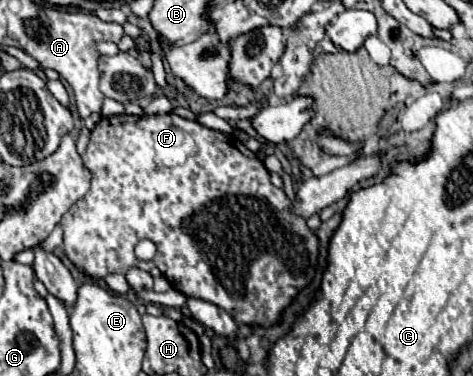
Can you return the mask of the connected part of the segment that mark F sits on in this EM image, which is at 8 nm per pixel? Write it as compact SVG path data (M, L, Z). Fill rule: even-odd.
M124 113L124 115L114 115L114 117L102 117L96 123L96 127L92 129L92 135L90 135L88 149L82 155L82 161L84 161L84 167L92 173L90 191L82 199L78 199L78 203L74 203L74 207L70 207L70 211L62 217L60 225L64 229L64 251L66 251L66 255L84 273L88 273L92 277L106 277L108 273L126 273L130 267L138 267L145 271L158 267L162 271L162 275L178 291L186 293L188 297L198 297L198 299L204 299L204 301L210 301L210 303L222 307L226 313L230 313L236 319L236 323L264 325L264 327L276 323L282 309L286 305L290 305L292 297L312 281L314 265L316 265L316 257L318 257L318 239L316 239L316 235L306 227L306 221L302 217L292 215L290 199L284 195L282 189L278 189L270 183L270 175L268 175L268 169L264 167L264 163L252 151L248 151L238 137L206 129L204 125L200 125L196 121L182 119L174 113L168 113L168 115L140 115L140 117ZM142 239L150 239L158 247L156 257L150 262L140 261L134 255L134 247Z

